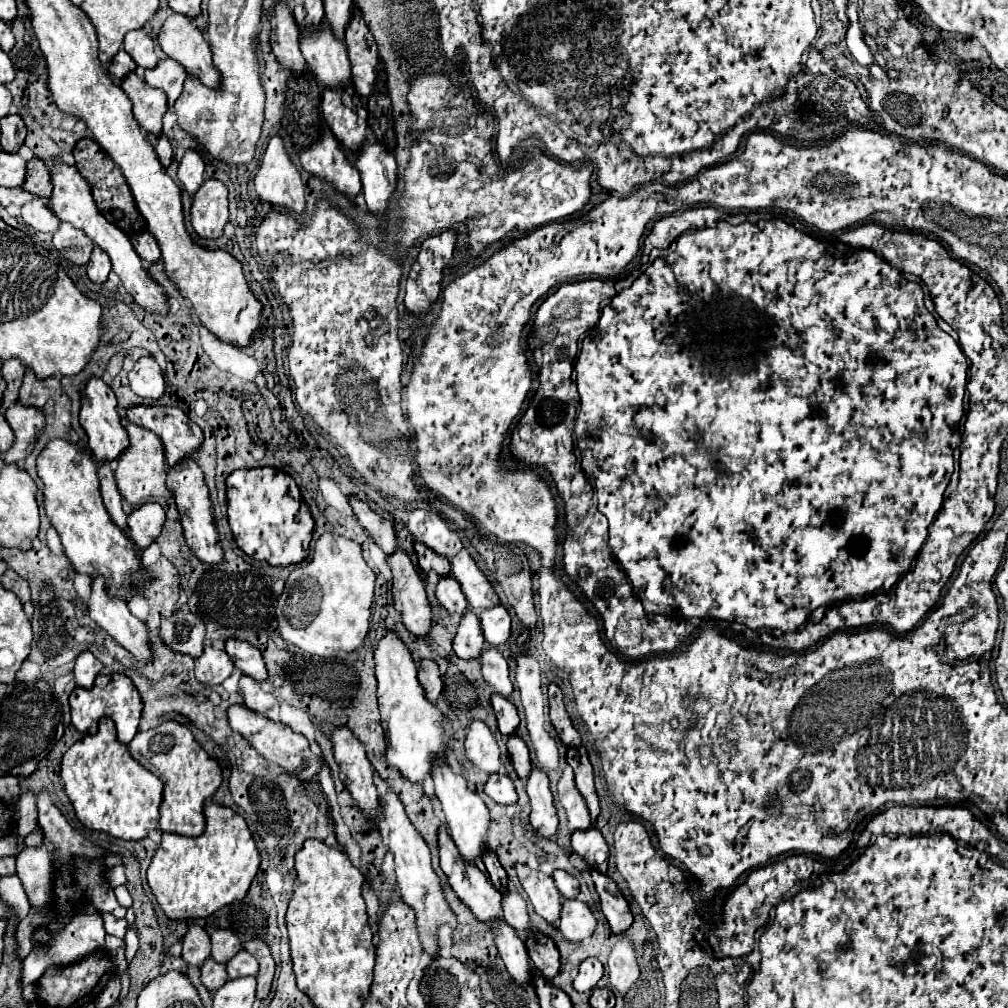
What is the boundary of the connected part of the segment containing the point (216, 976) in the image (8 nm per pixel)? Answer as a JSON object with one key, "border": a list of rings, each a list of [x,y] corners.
{"border":[[[211,957],[201,965],[201,981],[203,985],[215,993],[225,981],[227,981],[227,971],[223,963],[215,963]]]}

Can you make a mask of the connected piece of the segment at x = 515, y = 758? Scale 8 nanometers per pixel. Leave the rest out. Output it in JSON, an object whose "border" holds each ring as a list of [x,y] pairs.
{"border":[[[511,735],[507,741],[507,751],[511,757],[511,765],[515,767],[517,775],[521,779],[527,779],[527,775],[531,773],[531,759],[529,759],[529,747],[525,745],[525,741],[519,735]]]}

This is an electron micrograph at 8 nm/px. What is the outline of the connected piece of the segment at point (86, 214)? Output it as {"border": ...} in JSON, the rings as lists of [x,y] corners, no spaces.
{"border":[[[53,157],[49,163],[49,173],[51,173],[51,183],[53,183],[53,197],[51,197],[51,209],[53,213],[61,219],[71,223],[73,227],[85,231],[87,237],[93,239],[93,243],[97,247],[101,247],[109,259],[111,259],[111,271],[121,279],[123,287],[127,289],[127,293],[135,299],[137,305],[141,305],[141,309],[145,309],[147,313],[157,313],[157,315],[167,315],[169,313],[169,301],[165,295],[165,289],[161,285],[157,285],[149,273],[145,271],[143,261],[139,259],[139,255],[135,253],[129,237],[111,221],[105,219],[105,215],[97,209],[93,195],[91,195],[91,187],[89,183],[79,175],[77,167],[67,165],[61,157]]]}

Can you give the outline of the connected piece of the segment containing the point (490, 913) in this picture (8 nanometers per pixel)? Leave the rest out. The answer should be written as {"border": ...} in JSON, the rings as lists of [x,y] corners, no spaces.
{"border":[[[439,825],[437,831],[437,839],[439,839],[439,857],[441,857],[441,869],[449,879],[449,885],[453,887],[453,891],[457,893],[457,897],[469,905],[469,909],[481,919],[481,921],[489,921],[493,927],[499,923],[501,917],[501,893],[491,885],[491,881],[487,879],[487,875],[479,869],[477,863],[465,863],[465,859],[461,859],[461,855],[457,855],[457,847],[453,843],[453,839],[449,839],[447,827]]]}

